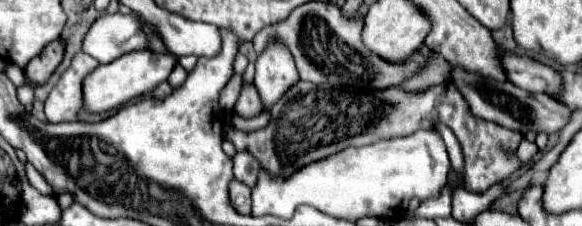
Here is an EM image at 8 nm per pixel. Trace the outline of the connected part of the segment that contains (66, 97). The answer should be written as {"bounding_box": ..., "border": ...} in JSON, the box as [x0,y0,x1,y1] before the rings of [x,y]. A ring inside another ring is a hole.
{"bounding_box":[44,53,100,123],"border":[[[78,53],[70,65],[70,69],[60,77],[58,85],[50,91],[44,113],[48,123],[64,123],[78,121],[78,113],[84,107],[82,81],[98,67],[100,63],[86,53]]]}

